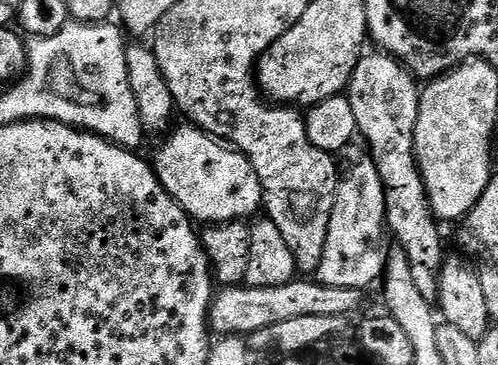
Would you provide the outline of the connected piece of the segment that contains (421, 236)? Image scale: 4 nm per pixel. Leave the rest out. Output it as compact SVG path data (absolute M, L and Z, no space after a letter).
M368 51L353 71L346 95L350 99L350 107L354 107L356 132L368 144L367 156L378 169L378 179L382 181L387 232L391 240L392 237L396 240L393 242L398 248L406 253L412 278L422 299L435 302L446 252L444 241L440 238L441 226L428 206L424 181L416 162L414 131L418 123L421 95L417 78L395 57L379 51Z

